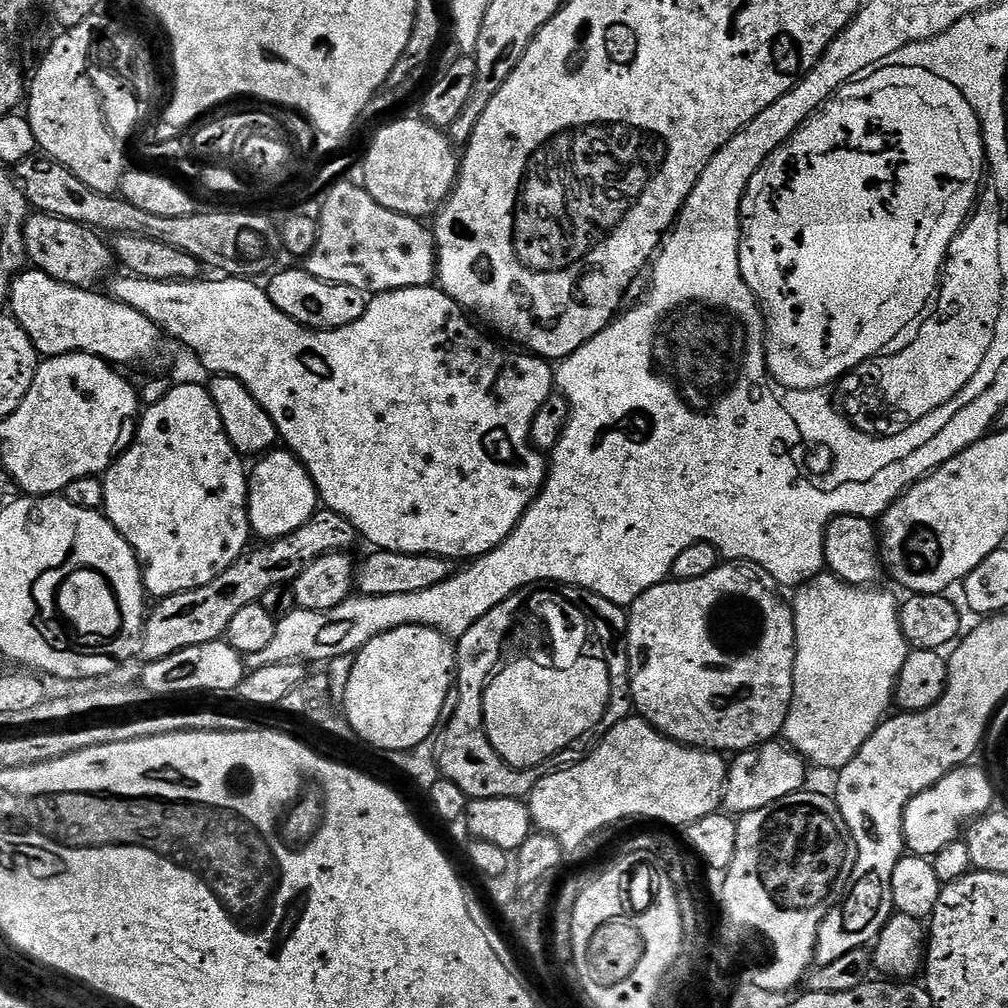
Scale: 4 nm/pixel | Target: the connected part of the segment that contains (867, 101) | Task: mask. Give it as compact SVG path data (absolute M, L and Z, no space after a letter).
M884 64L884 68L874 70L871 80L857 84L857 89L854 91L841 93L840 97L837 97L837 100L827 108L826 113L813 121L804 132L796 136L796 139L792 139L791 143L786 144L784 149L776 152L768 163L762 163L760 169L754 174L754 178L750 179L747 200L743 200L740 207L740 258L746 263L749 283L752 283L753 288L760 293L761 300L764 300L764 307L768 311L771 344L768 345L765 352L771 356L772 368L776 376L779 376L780 380L784 379L785 383L796 384L800 388L808 388L811 384L824 384L824 380L832 380L832 376L836 376L836 372L844 372L844 368L848 368L848 364L856 364L856 360L864 360L864 356L868 356L868 352L876 352L876 348L880 348L880 344L888 344L888 340L892 340L892 332L896 332L896 328L900 328L900 324L904 324L904 320L908 320L908 316L912 316L912 312L916 312L916 308L920 308L920 304L924 304L924 300L928 300L928 292L932 292L932 284L936 284L936 268L940 268L940 256L944 256L944 248L950 249L951 242L954 241L974 210L972 183L976 179L977 183L985 172L984 138L980 134L980 117L972 109L972 103L965 98L961 85L946 78L938 78L937 75L910 73L908 64Z

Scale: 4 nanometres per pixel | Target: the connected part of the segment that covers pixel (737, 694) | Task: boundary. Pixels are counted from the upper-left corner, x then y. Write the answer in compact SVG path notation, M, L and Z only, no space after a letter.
M752 561L721 562L706 578L693 580L669 579L655 584L633 602L628 612L628 673L632 676L632 702L635 711L662 735L687 744L690 748L703 748L721 754L739 754L759 744L775 741L783 733L784 723L792 705L794 694L794 662L796 661L796 631L791 603L780 597L776 580Z

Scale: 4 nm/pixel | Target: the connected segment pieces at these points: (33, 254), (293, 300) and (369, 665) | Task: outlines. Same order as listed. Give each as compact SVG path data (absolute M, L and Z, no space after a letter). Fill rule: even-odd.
M32 214L24 223L24 251L37 269L50 278L64 284L77 286L95 285L95 280L103 281L109 275L108 267L114 264L114 253L105 237L93 229L47 214ZM108 272L108 273L107 273ZM105 275L105 276L104 276ZM104 276L104 277L103 277Z
M300 266L284 268L281 272L273 271L267 280L266 291L270 302L274 302L274 306L278 306L282 314L301 324L305 330L327 330L350 326L350 322L358 322L358 318L362 318L369 302L369 297L354 286L322 282L322 278L314 278L314 274L304 271Z
M407 624L406 626L398 626L394 630L386 630L386 634L378 634L370 642L366 642L366 646L362 646L359 652L355 653L352 661L352 669L350 670L350 682L346 682L346 690L344 691L344 699L342 701L342 711L344 717L348 720L348 725L352 728L353 733L357 737L361 736L368 744L373 744L376 748L381 748L387 754L395 754L398 752L409 752L414 746L418 746L422 742L426 742L432 735L432 731L436 728L436 723L445 715L444 703L449 703L450 693L454 688L454 677L456 674L456 650L453 641L449 637L443 636L438 630L427 628L421 624Z

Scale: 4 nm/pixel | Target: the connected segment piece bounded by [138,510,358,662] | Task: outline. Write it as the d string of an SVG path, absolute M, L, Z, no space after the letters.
M317 510L307 522L298 526L298 530L277 540L261 543L261 548L249 547L244 555L222 570L214 582L206 582L206 586L198 586L198 590L165 596L157 599L153 608L151 605L140 635L139 659L144 662L161 660L170 654L178 654L178 650L227 637L230 622L242 606L258 604L270 586L291 585L319 556L331 552L347 553L352 550L348 548L355 546L356 540L356 527L345 516Z

